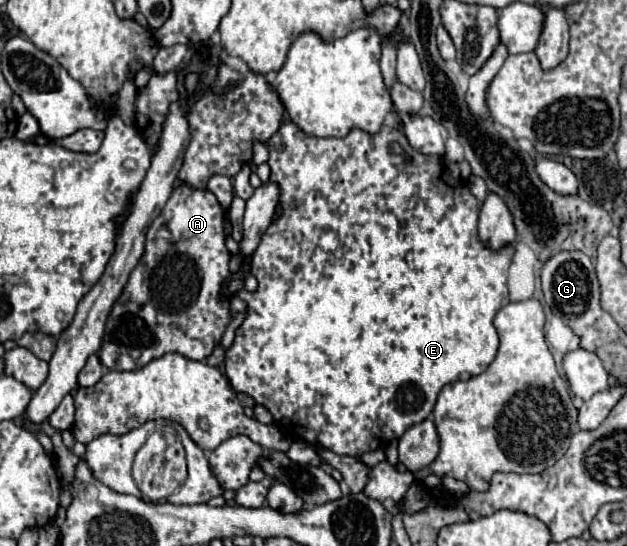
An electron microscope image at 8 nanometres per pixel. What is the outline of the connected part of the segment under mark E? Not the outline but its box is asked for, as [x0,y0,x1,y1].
[226,123,514,455]

